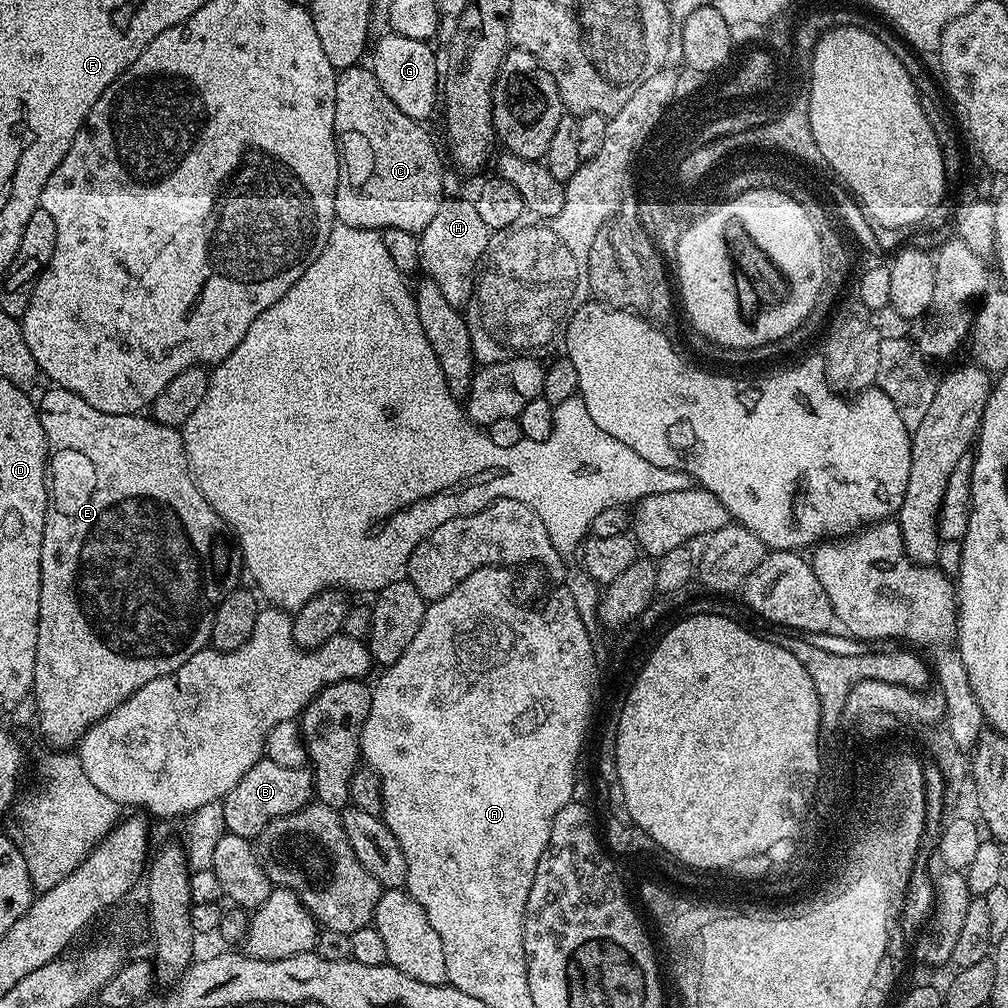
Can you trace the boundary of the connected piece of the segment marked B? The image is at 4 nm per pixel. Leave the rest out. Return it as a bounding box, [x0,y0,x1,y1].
[222,758,313,837]

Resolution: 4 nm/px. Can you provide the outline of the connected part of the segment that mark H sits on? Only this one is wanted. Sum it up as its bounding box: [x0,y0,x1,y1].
[418,199,490,309]

